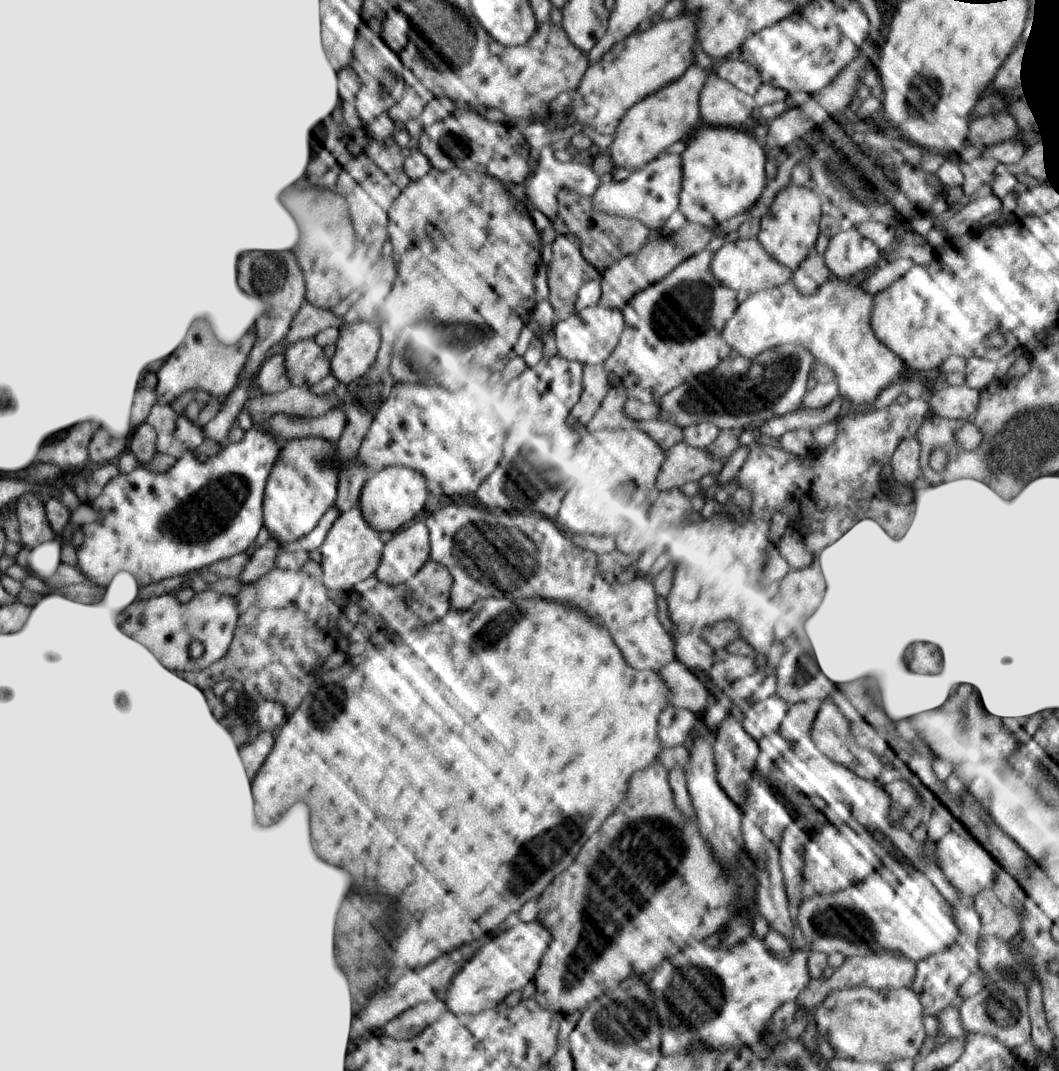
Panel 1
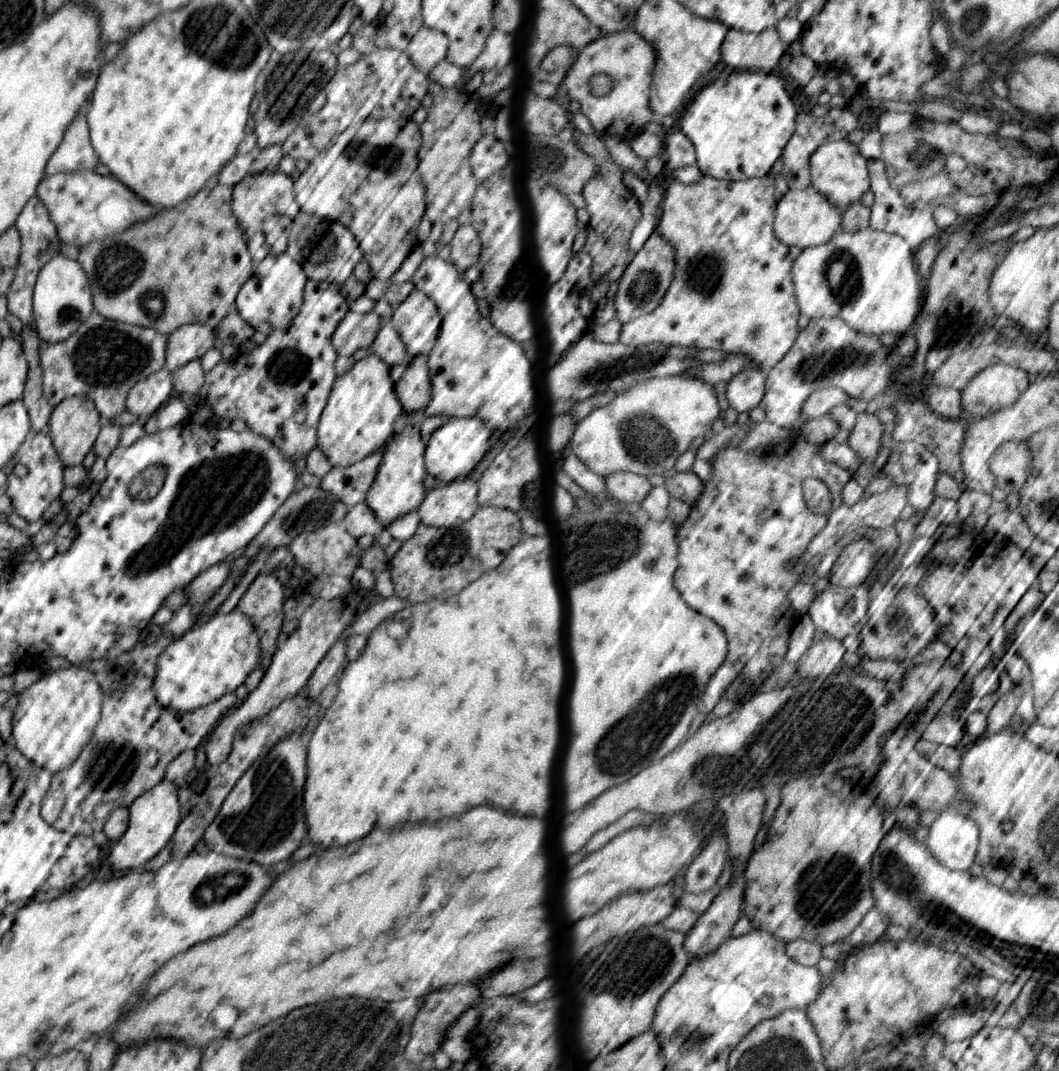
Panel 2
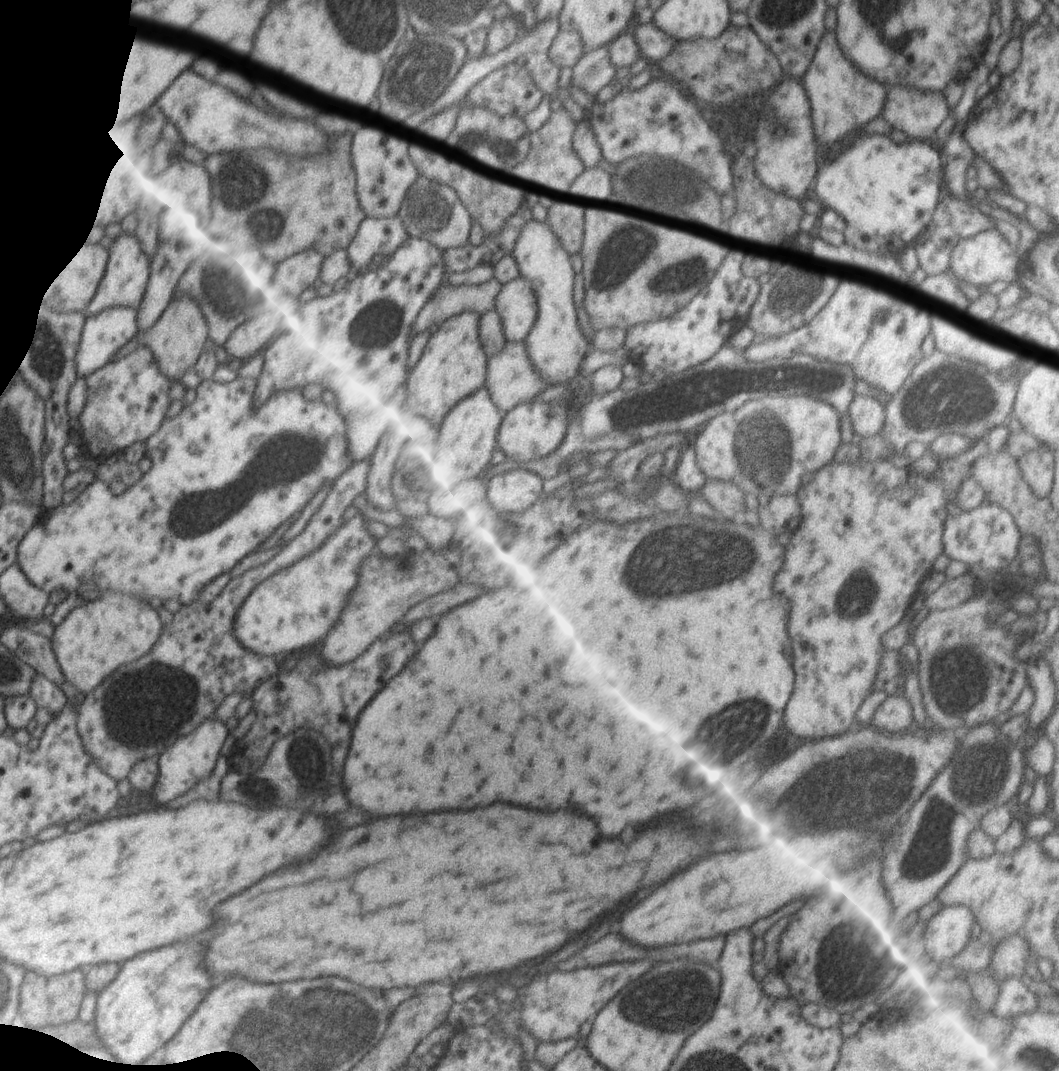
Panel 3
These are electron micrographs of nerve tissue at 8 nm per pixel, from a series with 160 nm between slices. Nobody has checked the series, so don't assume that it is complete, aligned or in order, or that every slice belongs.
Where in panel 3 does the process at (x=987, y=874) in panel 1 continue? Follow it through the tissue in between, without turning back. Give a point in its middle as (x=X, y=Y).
(x=948, y=933)

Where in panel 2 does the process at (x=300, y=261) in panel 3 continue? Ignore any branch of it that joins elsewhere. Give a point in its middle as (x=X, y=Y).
(x=189, y=343)

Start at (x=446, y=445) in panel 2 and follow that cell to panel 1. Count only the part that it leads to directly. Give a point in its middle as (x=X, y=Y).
(x=394, y=496)

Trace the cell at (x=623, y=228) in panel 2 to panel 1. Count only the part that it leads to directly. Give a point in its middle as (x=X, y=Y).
(x=569, y=272)

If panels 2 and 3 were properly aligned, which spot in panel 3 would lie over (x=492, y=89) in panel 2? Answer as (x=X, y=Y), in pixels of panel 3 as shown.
(x=607, y=106)

